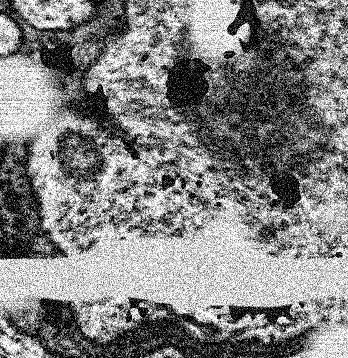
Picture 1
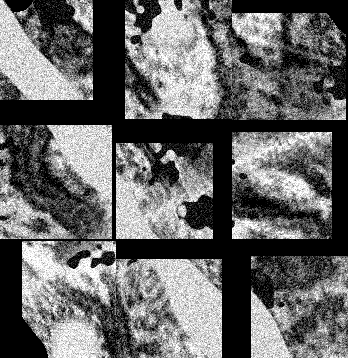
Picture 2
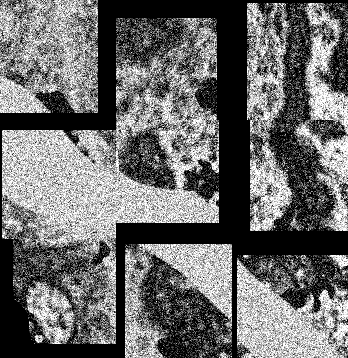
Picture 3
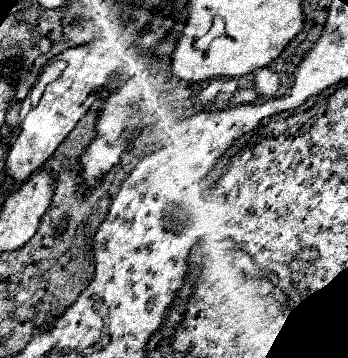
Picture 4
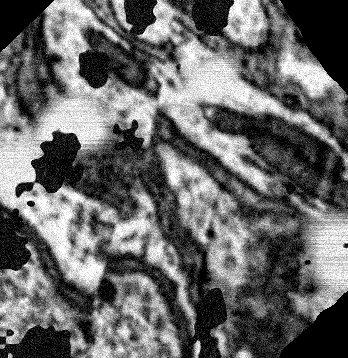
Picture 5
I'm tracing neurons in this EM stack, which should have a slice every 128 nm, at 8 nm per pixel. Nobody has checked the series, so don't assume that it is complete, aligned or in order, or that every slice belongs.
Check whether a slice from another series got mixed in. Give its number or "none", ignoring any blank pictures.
none

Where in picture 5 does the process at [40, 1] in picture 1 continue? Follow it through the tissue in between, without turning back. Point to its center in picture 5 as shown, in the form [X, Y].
[240, 15]

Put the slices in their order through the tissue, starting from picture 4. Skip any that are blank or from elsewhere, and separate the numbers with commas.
4, 5, 2, 3, 1

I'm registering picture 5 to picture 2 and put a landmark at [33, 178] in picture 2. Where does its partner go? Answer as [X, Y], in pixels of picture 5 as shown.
[65, 197]

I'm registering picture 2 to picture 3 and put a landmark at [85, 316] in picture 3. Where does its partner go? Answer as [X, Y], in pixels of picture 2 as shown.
[224, 6]

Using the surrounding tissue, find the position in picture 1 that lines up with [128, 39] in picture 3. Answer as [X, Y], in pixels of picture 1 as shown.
[287, 121]

